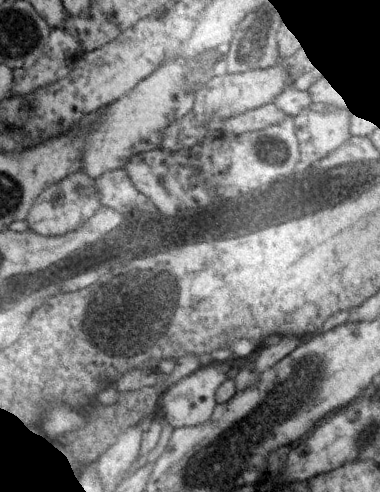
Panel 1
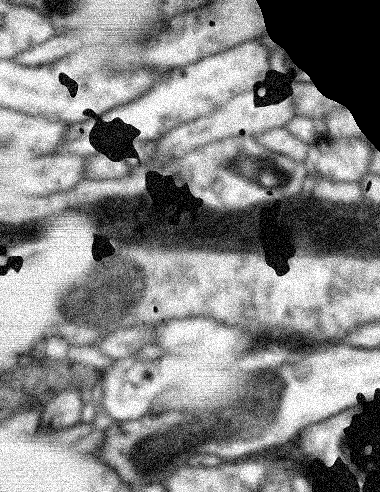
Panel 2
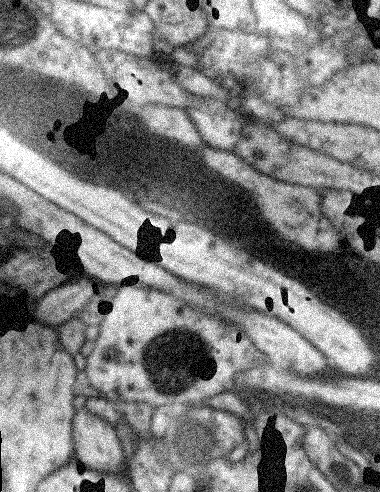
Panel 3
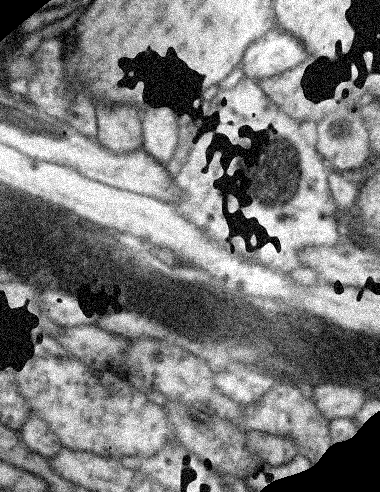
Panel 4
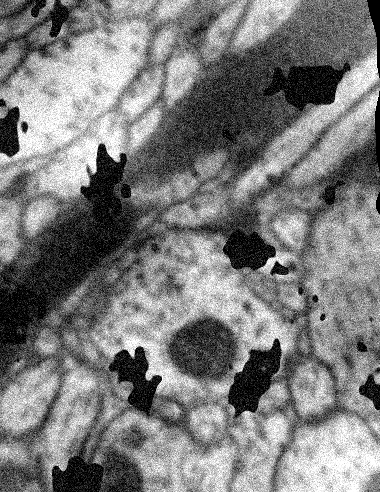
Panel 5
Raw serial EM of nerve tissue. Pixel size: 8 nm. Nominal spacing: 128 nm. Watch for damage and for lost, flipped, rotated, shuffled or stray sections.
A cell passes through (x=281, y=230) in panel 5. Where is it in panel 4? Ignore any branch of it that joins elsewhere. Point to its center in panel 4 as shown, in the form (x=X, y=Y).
(x=120, y=131)

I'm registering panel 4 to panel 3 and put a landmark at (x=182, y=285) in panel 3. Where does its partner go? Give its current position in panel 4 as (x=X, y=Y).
(x=215, y=215)

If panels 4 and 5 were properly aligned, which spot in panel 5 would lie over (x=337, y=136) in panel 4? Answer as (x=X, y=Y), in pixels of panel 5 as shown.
(x=213, y=424)

